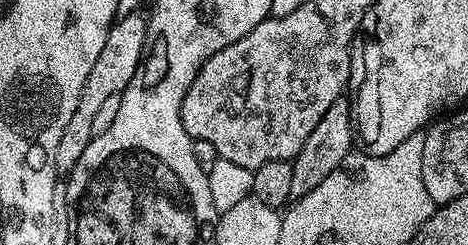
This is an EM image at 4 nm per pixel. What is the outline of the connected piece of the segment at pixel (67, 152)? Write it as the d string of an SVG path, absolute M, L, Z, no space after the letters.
M127 16L116 19L112 24L109 34L105 38L105 46L97 58L89 78L85 78L85 90L81 90L81 98L77 102L77 110L73 110L73 118L69 118L69 126L65 126L65 131L61 134L61 143L57 145L55 151L55 170L59 174L70 174L73 166L77 166L77 161L81 159L81 154L85 154L85 146L89 146L93 136L92 121L96 116L96 111L108 97L113 94L122 93L125 86L137 74L137 66L143 57L143 47L147 37L147 16Z

